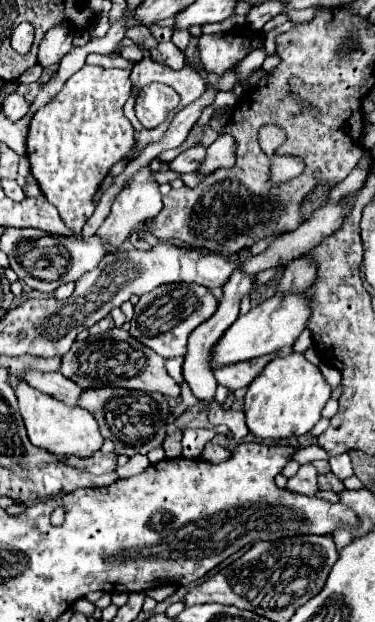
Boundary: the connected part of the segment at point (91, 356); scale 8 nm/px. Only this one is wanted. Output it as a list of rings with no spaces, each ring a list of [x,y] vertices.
[[[113,328],[109,332],[103,332],[101,336],[91,336],[83,342],[75,340],[71,350],[63,356],[59,372],[81,388],[117,386],[143,392],[163,392],[171,398],[179,398],[181,392],[179,384],[165,370],[165,358],[161,358],[151,348],[143,346],[139,340],[135,340],[129,332],[121,328]]]

